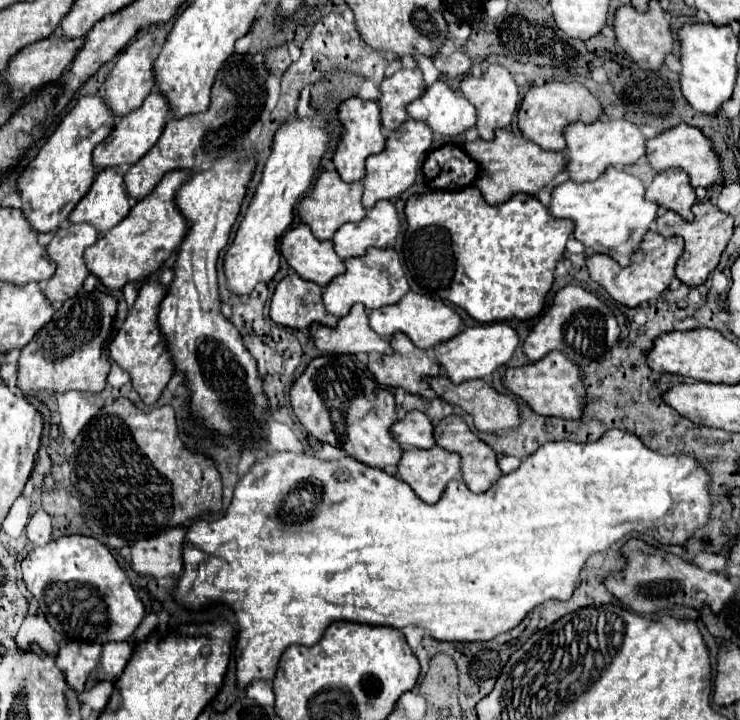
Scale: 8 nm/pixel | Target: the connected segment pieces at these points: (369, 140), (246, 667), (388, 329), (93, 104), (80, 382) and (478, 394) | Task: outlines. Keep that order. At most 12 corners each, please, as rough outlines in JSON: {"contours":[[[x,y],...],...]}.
{"contours":[[[348,98],[344,134],[332,162],[344,182],[366,174],[382,152],[380,106]],[[548,442],[436,504],[274,452],[184,538],[236,678],[338,620],[486,642],[630,532],[714,508],[690,454]],[[408,292],[372,310],[382,338],[410,336],[428,350],[452,340],[462,318],[440,298]],[[84,96],[18,178],[34,230],[56,230],[96,176],[116,116]],[[80,290],[22,348],[18,388],[102,392],[118,300]],[[484,380],[428,382],[480,432],[520,426],[518,402]]]}

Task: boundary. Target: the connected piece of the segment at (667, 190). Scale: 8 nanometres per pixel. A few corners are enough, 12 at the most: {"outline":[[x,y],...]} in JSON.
{"outline":[[684,170],[658,172],[646,198],[692,220],[696,196]]}

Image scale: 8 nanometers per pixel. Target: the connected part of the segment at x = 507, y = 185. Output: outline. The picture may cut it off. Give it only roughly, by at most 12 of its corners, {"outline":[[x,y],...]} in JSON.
{"outline":[[498,130],[466,142],[488,204],[538,194],[568,166],[564,152]]}

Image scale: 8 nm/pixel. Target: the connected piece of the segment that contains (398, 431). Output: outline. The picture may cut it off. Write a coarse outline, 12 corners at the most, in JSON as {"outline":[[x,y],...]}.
{"outline":[[420,410],[392,426],[402,446],[432,448],[434,426]]}

